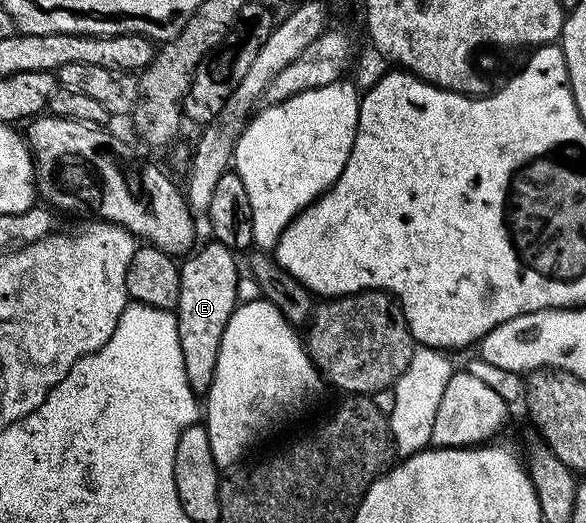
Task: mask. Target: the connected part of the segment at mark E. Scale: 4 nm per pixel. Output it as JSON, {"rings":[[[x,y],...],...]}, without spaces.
{"rings":[[[214,239],[208,241],[208,245],[200,244],[179,265],[181,291],[179,304],[174,310],[177,331],[181,339],[181,355],[185,359],[185,371],[187,378],[191,380],[191,390],[196,395],[206,395],[209,391],[225,327],[236,305],[241,301],[239,269],[235,266],[236,254],[219,241]]]}

